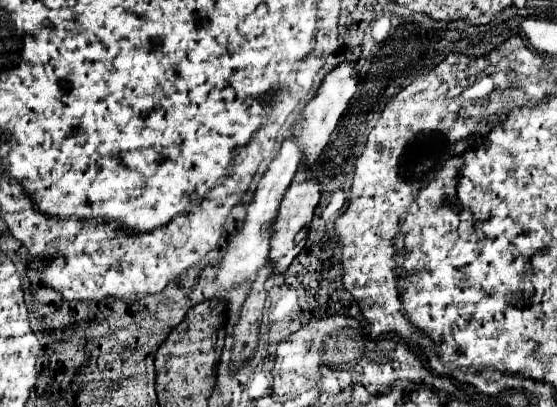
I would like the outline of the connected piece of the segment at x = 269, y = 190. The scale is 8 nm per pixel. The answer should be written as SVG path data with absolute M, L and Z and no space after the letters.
M289 135L285 141L283 141L283 147L279 151L279 155L271 161L271 165L267 167L263 179L259 181L257 189L255 189L255 197L253 197L253 203L249 205L247 209L247 217L245 217L245 223L243 223L243 229L241 233L229 243L229 249L227 249L227 255L223 257L221 261L221 273L217 277L217 285L223 287L223 289L229 289L229 287L235 287L239 285L241 281L245 279L253 279L257 269L263 267L263 263L267 261L269 257L269 249L271 249L271 237L273 237L273 225L277 221L277 211L279 211L279 205L283 201L283 195L287 193L289 185L291 185L291 179L293 175L297 173L297 165L299 165L299 159L301 159L301 151L299 151L299 143L297 143L297 137Z

